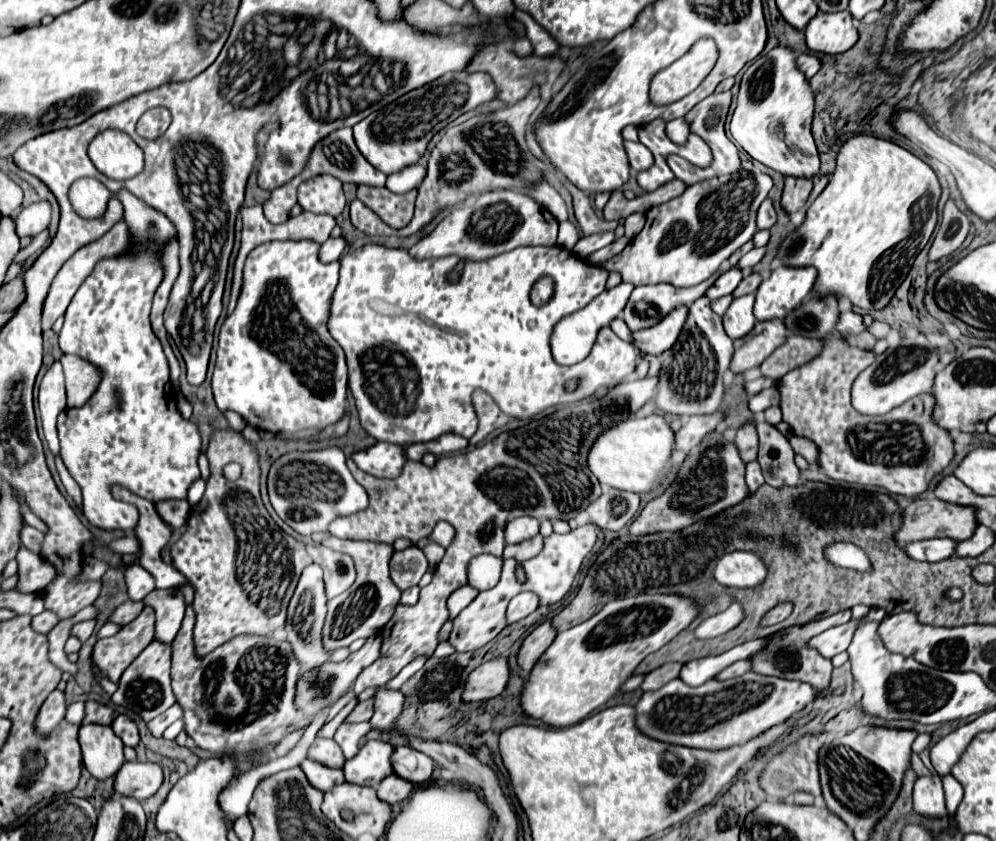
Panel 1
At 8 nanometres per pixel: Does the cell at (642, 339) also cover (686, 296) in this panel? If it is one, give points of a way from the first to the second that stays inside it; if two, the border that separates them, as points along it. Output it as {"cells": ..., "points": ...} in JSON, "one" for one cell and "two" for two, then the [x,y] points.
{"cells":"two","points":[[632,333],[655,326],[655,324],[661,322],[665,316],[670,315],[677,308],[688,307]]}

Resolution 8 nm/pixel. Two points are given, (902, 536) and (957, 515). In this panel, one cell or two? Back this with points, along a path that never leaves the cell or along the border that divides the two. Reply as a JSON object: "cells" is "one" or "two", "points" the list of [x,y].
{"cells":"one","points":[[929,521]]}

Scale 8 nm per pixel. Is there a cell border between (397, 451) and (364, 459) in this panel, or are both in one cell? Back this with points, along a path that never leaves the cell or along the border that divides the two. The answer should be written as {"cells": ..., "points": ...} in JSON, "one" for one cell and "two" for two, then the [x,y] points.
{"cells":"one","points":[[380,458]]}

